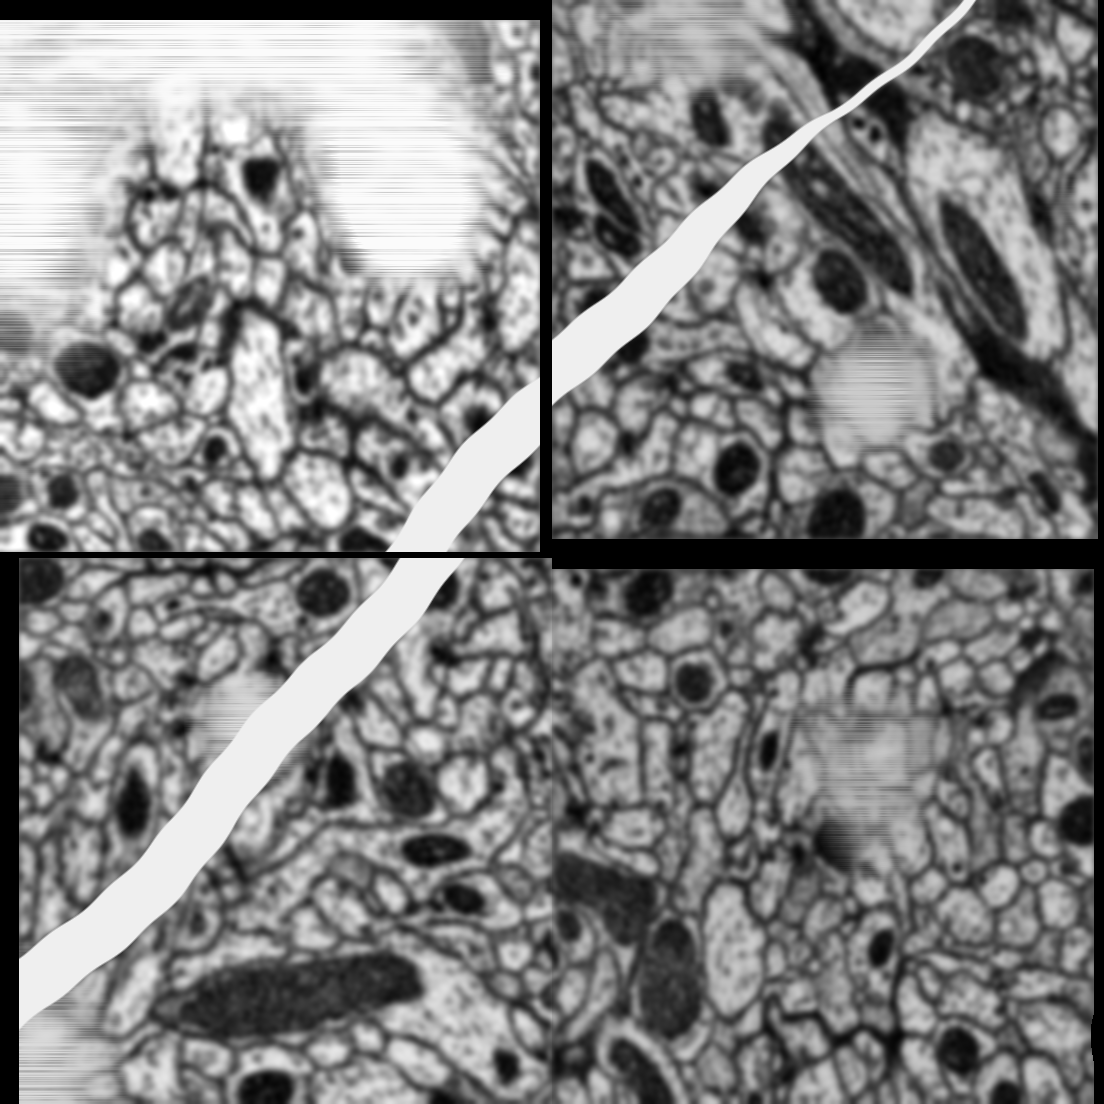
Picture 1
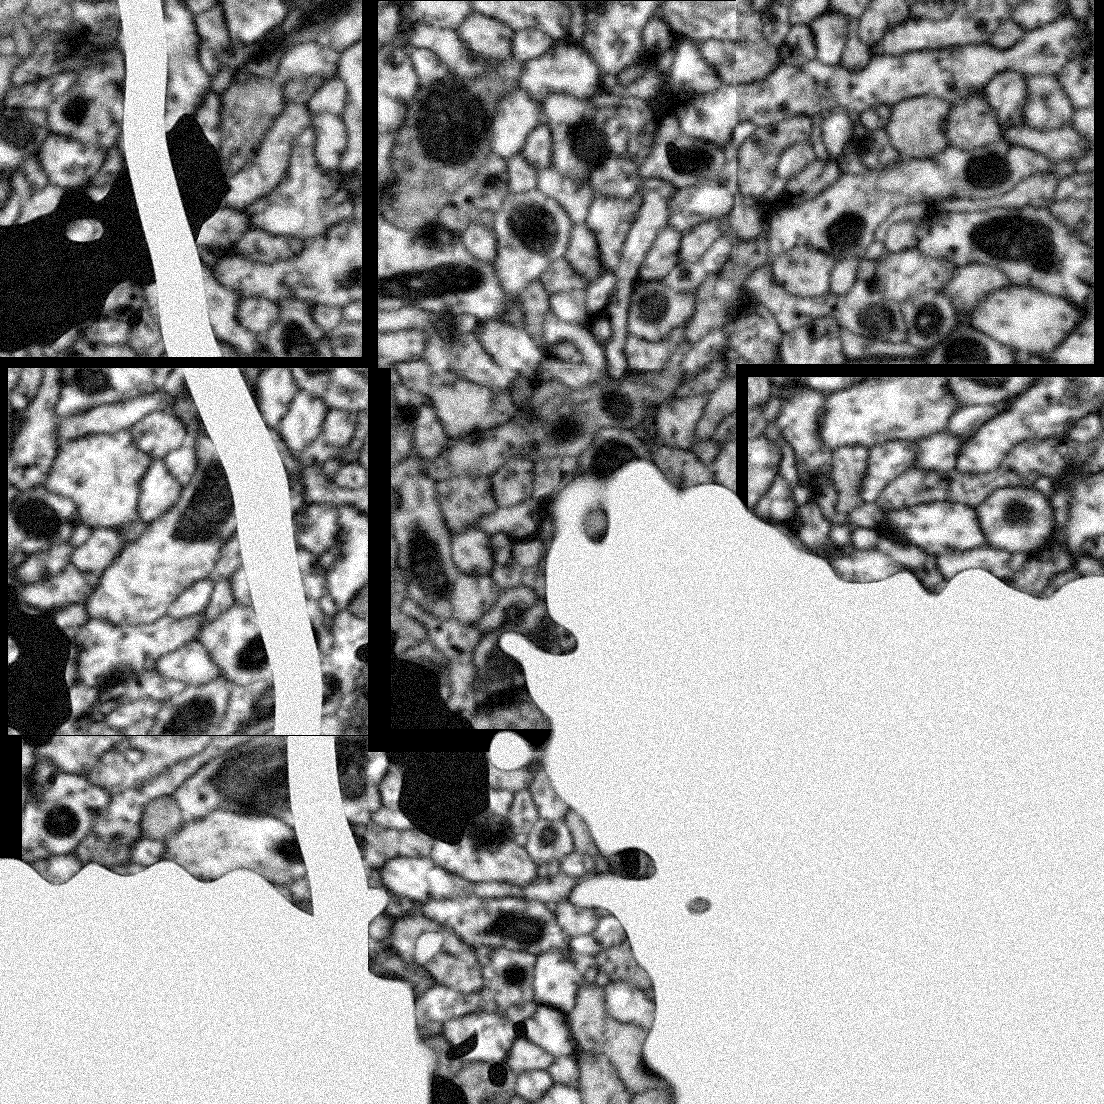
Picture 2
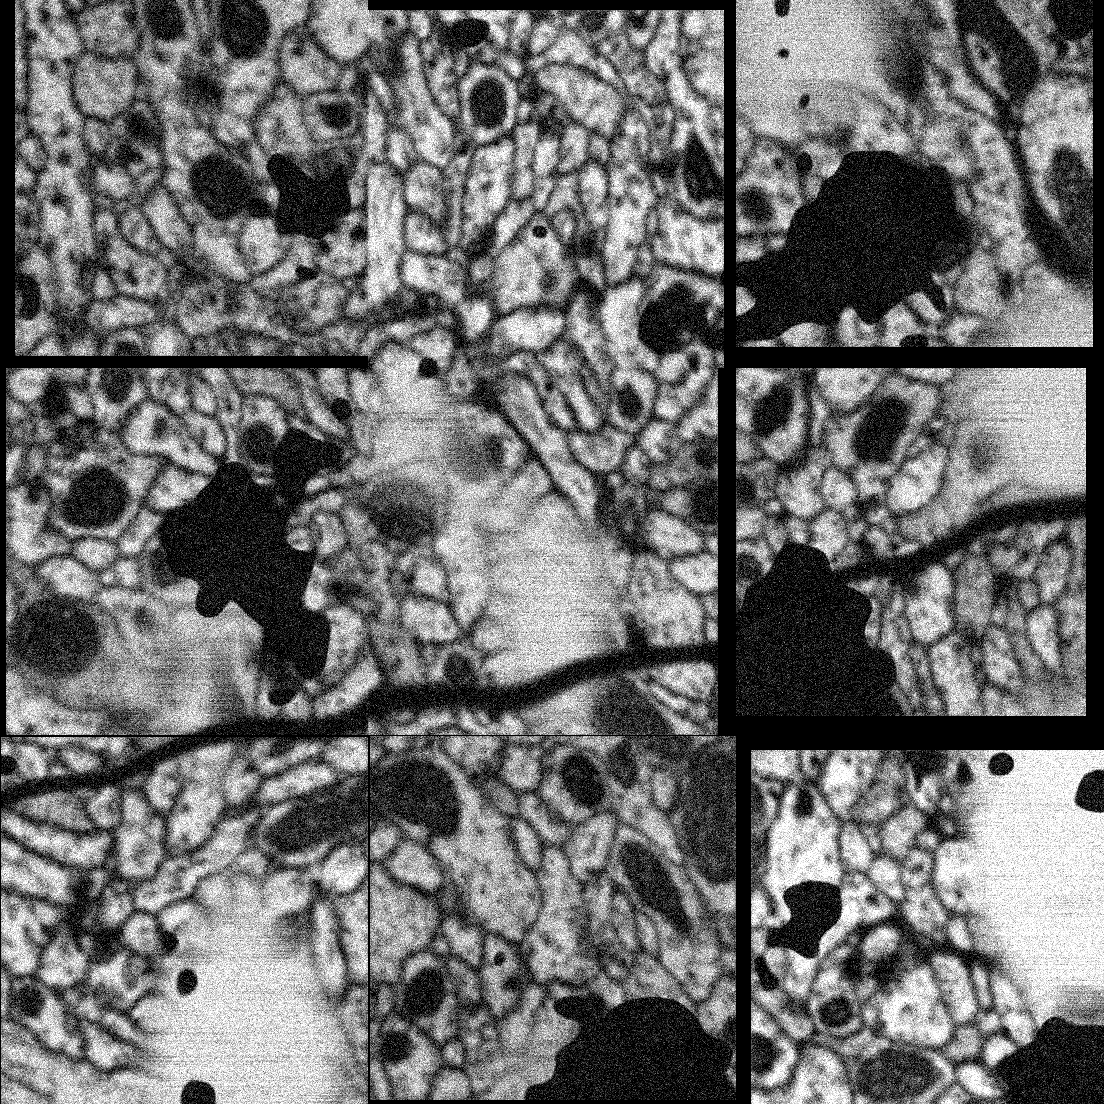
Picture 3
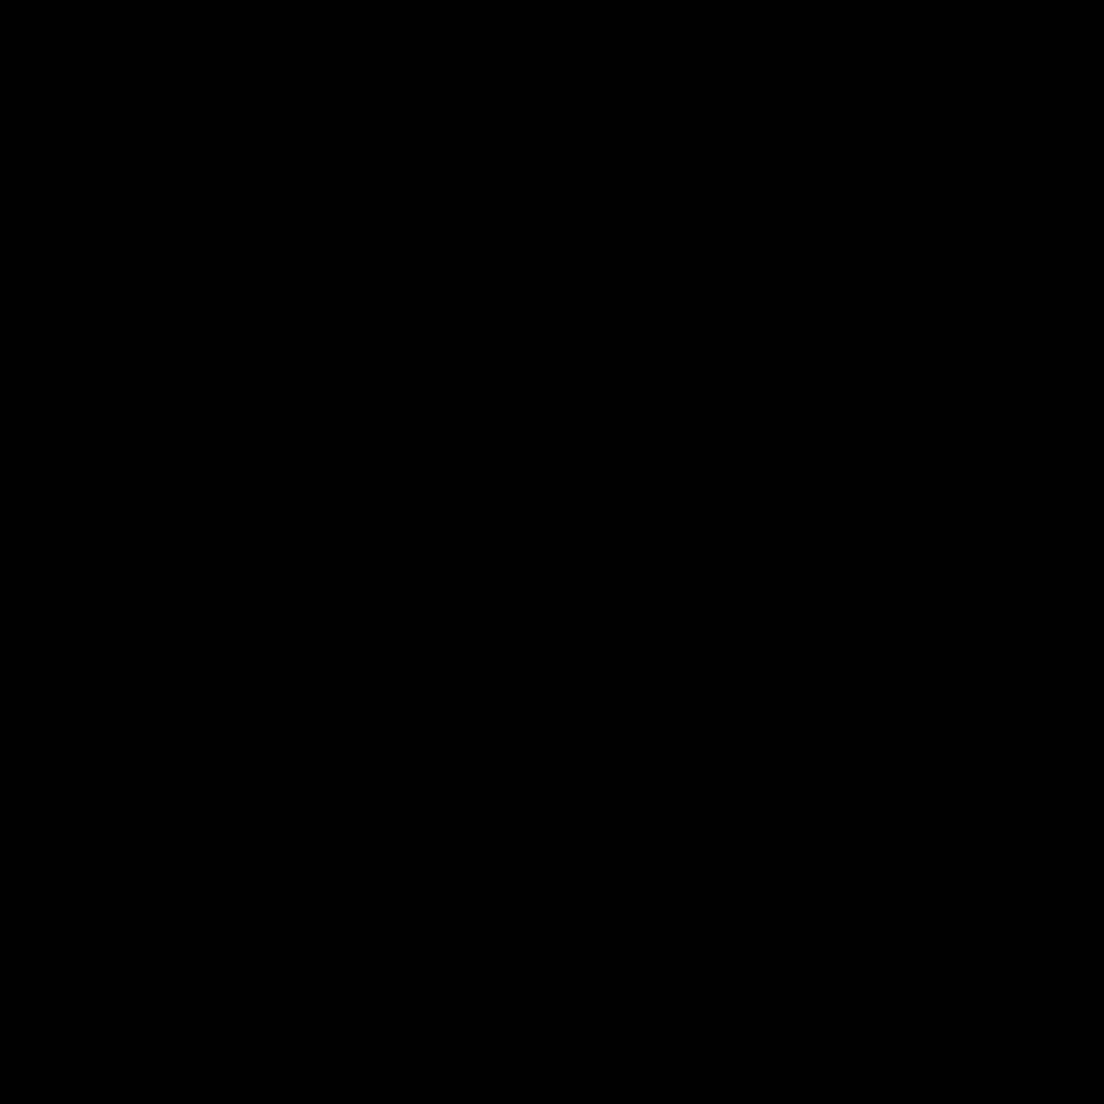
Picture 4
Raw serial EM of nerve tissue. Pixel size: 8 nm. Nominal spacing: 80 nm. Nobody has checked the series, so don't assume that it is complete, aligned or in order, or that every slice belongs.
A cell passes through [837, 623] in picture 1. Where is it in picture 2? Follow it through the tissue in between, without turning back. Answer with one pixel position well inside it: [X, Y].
[624, 1003]

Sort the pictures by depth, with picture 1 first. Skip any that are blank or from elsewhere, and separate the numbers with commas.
1, 3, 2

